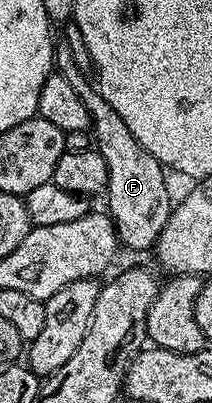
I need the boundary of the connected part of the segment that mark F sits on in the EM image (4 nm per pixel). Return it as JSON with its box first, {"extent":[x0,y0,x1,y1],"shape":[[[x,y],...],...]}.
{"extent":[53,39,173,252],"shape":[[[65,39],[56,42],[53,67],[58,74],[65,77],[65,81],[69,81],[69,85],[73,85],[73,89],[77,89],[77,97],[81,97],[81,101],[85,101],[85,109],[89,109],[89,130],[93,147],[101,153],[101,157],[105,157],[105,165],[109,169],[105,192],[108,207],[106,210],[115,222],[120,244],[126,250],[128,247],[131,251],[150,252],[154,248],[156,236],[147,235],[147,231],[158,232],[165,229],[165,221],[169,221],[171,216],[173,198],[171,199],[171,191],[167,188],[168,172],[163,164],[157,161],[157,157],[153,157],[153,153],[149,153],[149,149],[145,149],[145,145],[141,145],[141,141],[133,137],[125,121],[121,121],[117,109],[113,109],[113,105],[99,95],[98,86],[83,76],[83,71],[75,60],[75,51]]]}

